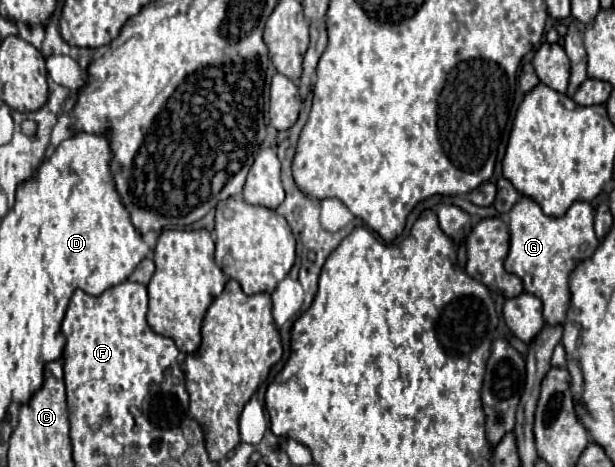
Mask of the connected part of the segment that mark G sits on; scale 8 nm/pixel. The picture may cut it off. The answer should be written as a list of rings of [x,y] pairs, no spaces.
[[[521,196],[519,202],[509,210],[507,222],[511,232],[511,248],[505,258],[505,270],[517,274],[525,290],[541,298],[547,324],[563,324],[571,300],[569,274],[581,260],[585,260],[585,254],[593,254],[599,246],[593,230],[591,204],[573,202],[563,216],[547,216],[533,198]]]

